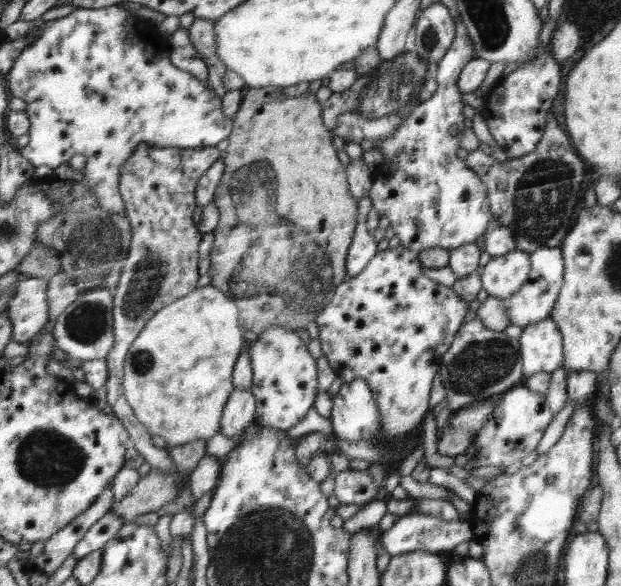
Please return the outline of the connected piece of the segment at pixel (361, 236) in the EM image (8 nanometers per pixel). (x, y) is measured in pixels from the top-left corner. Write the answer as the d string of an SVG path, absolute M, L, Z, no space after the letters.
M369 194L362 196L356 236L354 236L353 244L349 248L346 278L352 278L352 276L360 274L366 268L366 264L378 253L378 248L376 247L378 242L376 242L374 236L370 235L366 225L366 218L368 218L368 212L370 212L371 208L372 202Z

